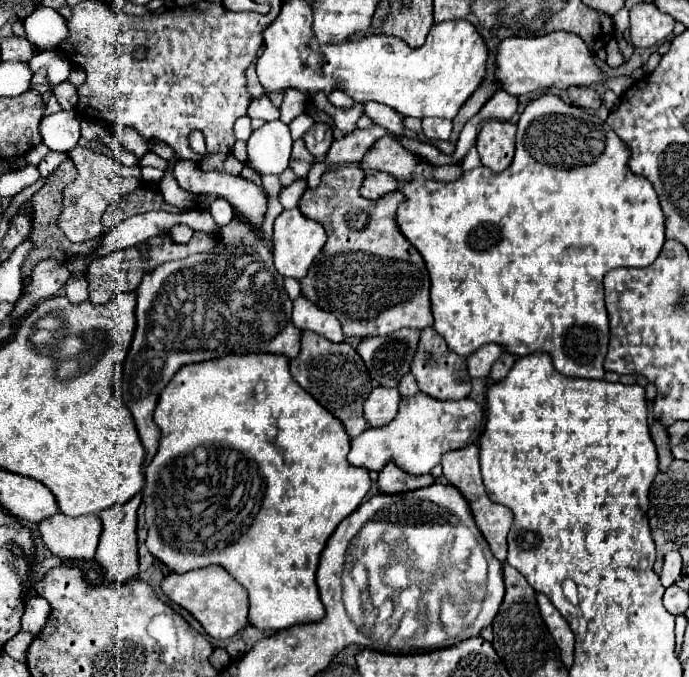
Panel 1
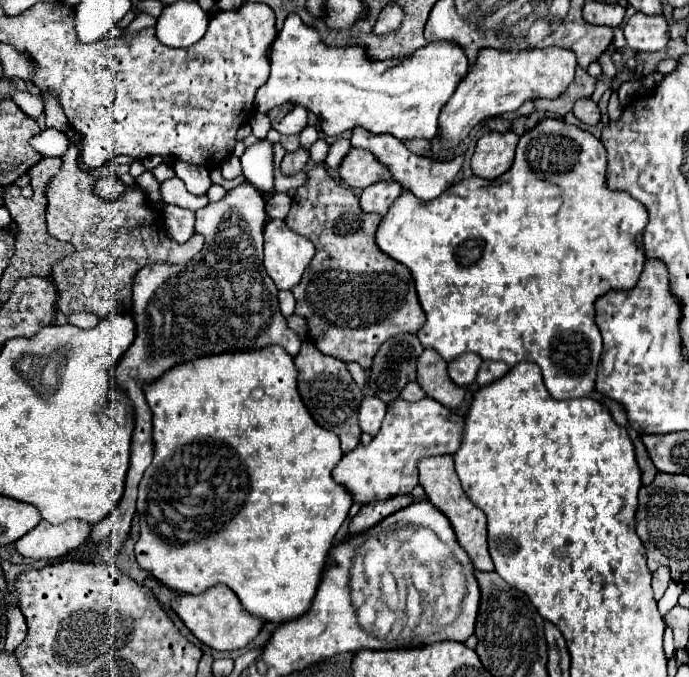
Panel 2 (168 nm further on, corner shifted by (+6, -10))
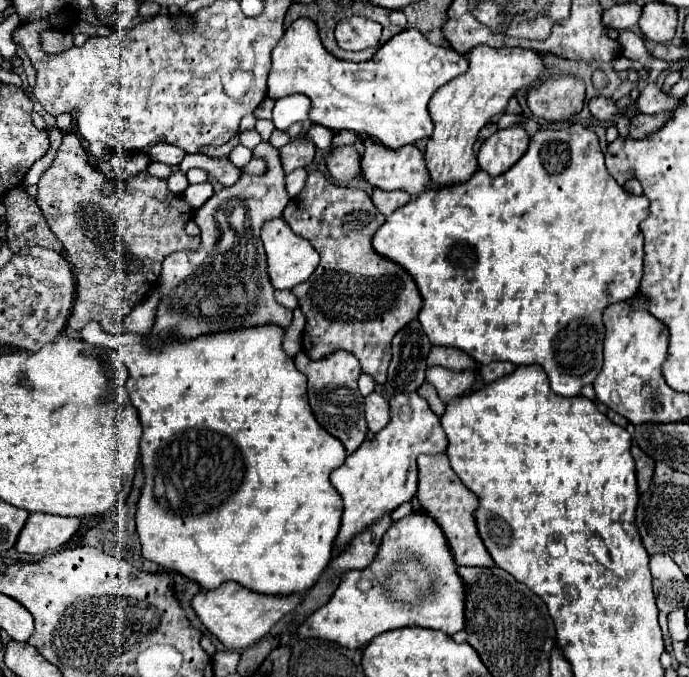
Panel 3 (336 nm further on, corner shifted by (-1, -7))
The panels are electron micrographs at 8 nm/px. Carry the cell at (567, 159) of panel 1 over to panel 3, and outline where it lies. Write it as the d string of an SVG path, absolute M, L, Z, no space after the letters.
M576 123L568 129L540 129L532 139L526 155L510 167L506 173L492 177L486 171L476 171L474 177L466 183L448 187L448 189L430 189L418 195L414 201L396 209L390 217L386 217L384 225L374 233L372 247L378 255L398 263L402 269L410 273L414 283L418 285L422 297L422 309L418 313L418 321L422 323L424 333L428 335L432 345L454 347L468 353L478 365L486 365L492 361L510 361L516 365L540 365L544 367L550 387L560 397L576 397L580 395L584 385L594 383L602 367L602 345L606 337L606 327L602 321L604 307L612 303L626 301L638 293L638 285L642 279L642 257L644 257L644 237L640 235L640 223L648 215L648 199L642 195L626 193L612 175L608 175L604 165L604 153L600 149L598 137L588 127Z

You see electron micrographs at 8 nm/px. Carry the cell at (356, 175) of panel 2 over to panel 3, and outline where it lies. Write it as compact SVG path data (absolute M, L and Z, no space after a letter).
M344 145L340 149L330 149L326 157L326 167L336 181L350 181L360 175L360 155L354 145Z

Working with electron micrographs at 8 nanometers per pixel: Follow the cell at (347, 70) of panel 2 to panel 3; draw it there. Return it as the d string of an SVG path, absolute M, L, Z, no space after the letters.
M296 19L288 31L282 35L278 45L272 51L272 69L268 77L268 95L274 97L286 97L294 93L302 93L310 97L310 121L324 125L334 131L352 129L358 133L364 133L368 137L374 137L378 143L382 143L388 149L400 149L404 145L416 143L418 139L432 135L432 119L428 115L428 101L436 93L438 87L446 85L454 77L462 75L468 69L468 59L454 51L452 47L438 47L426 41L426 37L418 29L404 29L392 39L388 39L380 49L374 53L370 61L364 63L352 63L336 59L332 53L324 49L318 37L318 27L310 19Z

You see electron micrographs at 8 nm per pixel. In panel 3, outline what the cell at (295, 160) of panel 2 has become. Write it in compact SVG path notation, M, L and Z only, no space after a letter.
M306 137L290 139L290 143L280 147L280 159L282 159L284 171L292 173L298 167L310 165L314 159L314 151L316 151L316 147L310 139L306 139Z

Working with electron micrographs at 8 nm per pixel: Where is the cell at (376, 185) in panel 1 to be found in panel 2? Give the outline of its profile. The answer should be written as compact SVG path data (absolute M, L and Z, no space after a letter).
M381 180L377 184L371 184L361 194L361 208L365 212L377 212L381 216L387 214L393 200L401 194L401 186L393 180Z

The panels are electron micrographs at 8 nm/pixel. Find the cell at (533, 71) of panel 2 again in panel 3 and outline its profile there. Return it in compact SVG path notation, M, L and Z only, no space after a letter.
M478 45L466 53L466 59L470 63L468 71L452 79L452 83L440 87L440 91L436 91L428 103L434 133L426 143L424 159L436 187L464 183L478 171L474 143L480 129L490 123L492 117L504 111L510 97L518 89L534 85L538 75L544 71L542 57L528 49L494 49L488 45Z

